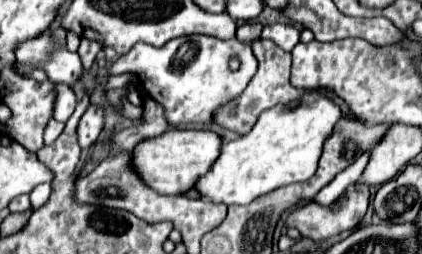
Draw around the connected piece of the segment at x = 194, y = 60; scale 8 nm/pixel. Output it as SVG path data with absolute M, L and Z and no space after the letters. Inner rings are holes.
M188 35L176 37L162 47L150 47L148 43L136 43L126 55L118 57L110 67L108 75L132 73L140 79L142 89L150 99L164 107L166 121L172 127L186 125L210 125L218 107L240 97L250 79L254 77L258 61L254 59L252 47L238 39L218 39L210 35ZM230 57L240 59L240 69L230 71Z

